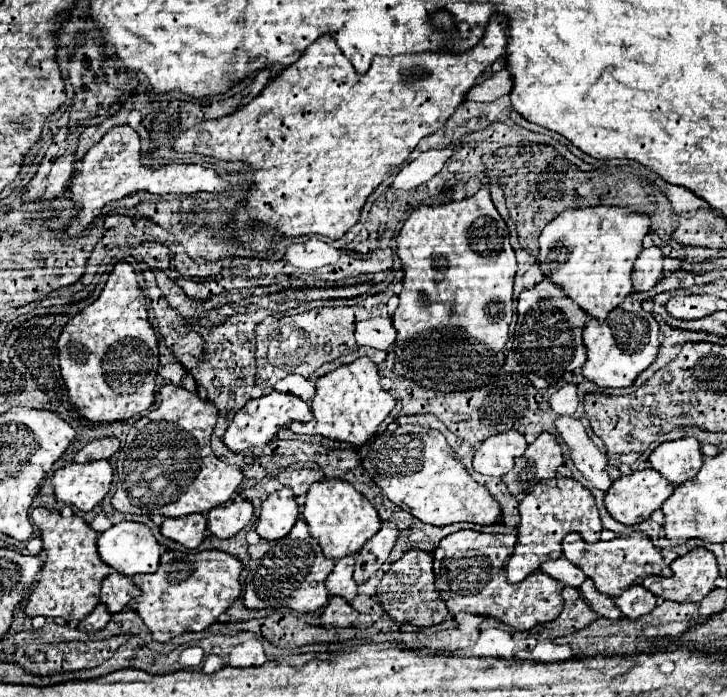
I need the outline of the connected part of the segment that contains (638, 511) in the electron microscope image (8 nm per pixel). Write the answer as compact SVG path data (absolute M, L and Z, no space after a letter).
M643 469L643 471L633 471L627 477L619 477L617 481L613 481L613 485L609 487L607 495L605 495L605 507L609 511L609 515L613 519L617 519L623 525L635 525L641 523L645 519L649 519L649 515L659 509L673 493L673 485L657 471L653 469Z

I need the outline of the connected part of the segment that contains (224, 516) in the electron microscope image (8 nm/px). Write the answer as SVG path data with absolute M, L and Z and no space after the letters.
M235 499L207 513L207 529L219 537L229 539L241 531L253 517L253 505L247 499Z

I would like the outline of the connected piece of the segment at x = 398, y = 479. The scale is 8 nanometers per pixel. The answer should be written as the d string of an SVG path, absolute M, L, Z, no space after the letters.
M421 425L387 429L363 445L359 455L365 471L373 477L381 493L395 505L409 509L423 523L451 525L457 521L471 521L491 525L501 517L499 503L485 485L471 479L445 437L435 429Z

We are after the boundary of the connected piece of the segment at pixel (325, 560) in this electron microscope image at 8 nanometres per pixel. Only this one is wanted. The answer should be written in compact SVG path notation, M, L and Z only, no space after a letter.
M299 519L291 533L283 539L261 539L257 545L249 547L249 561L241 575L241 583L245 589L243 603L249 609L291 607L299 613L311 613L329 601L325 579L333 571L333 567L335 561L323 555L319 543L311 537L307 523Z

